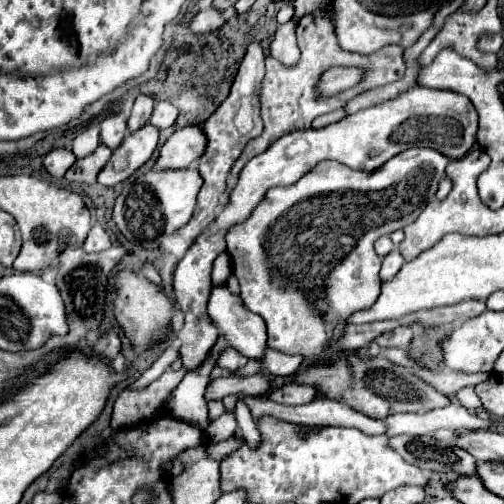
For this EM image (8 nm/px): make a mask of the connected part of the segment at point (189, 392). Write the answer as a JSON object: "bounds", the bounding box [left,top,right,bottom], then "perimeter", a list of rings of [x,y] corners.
{"bounds":[164,339,226,430],"perimeter":[[[218,339],[210,350],[210,358],[204,360],[198,370],[188,372],[184,376],[184,380],[172,390],[172,400],[164,406],[170,416],[196,424],[196,426],[200,426],[200,430],[204,430],[208,426],[208,408],[206,408],[206,400],[204,400],[204,390],[206,390],[206,382],[210,380],[210,372],[224,348],[226,347],[220,345]]]}

